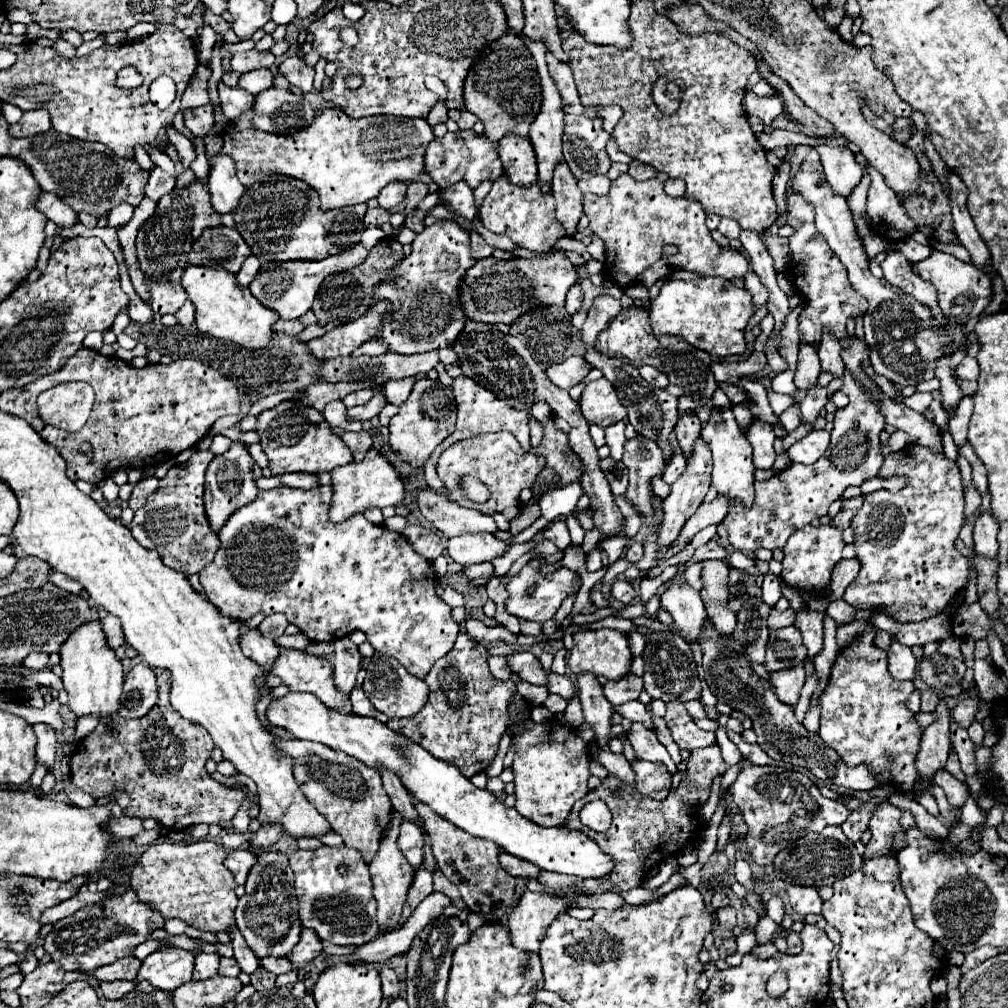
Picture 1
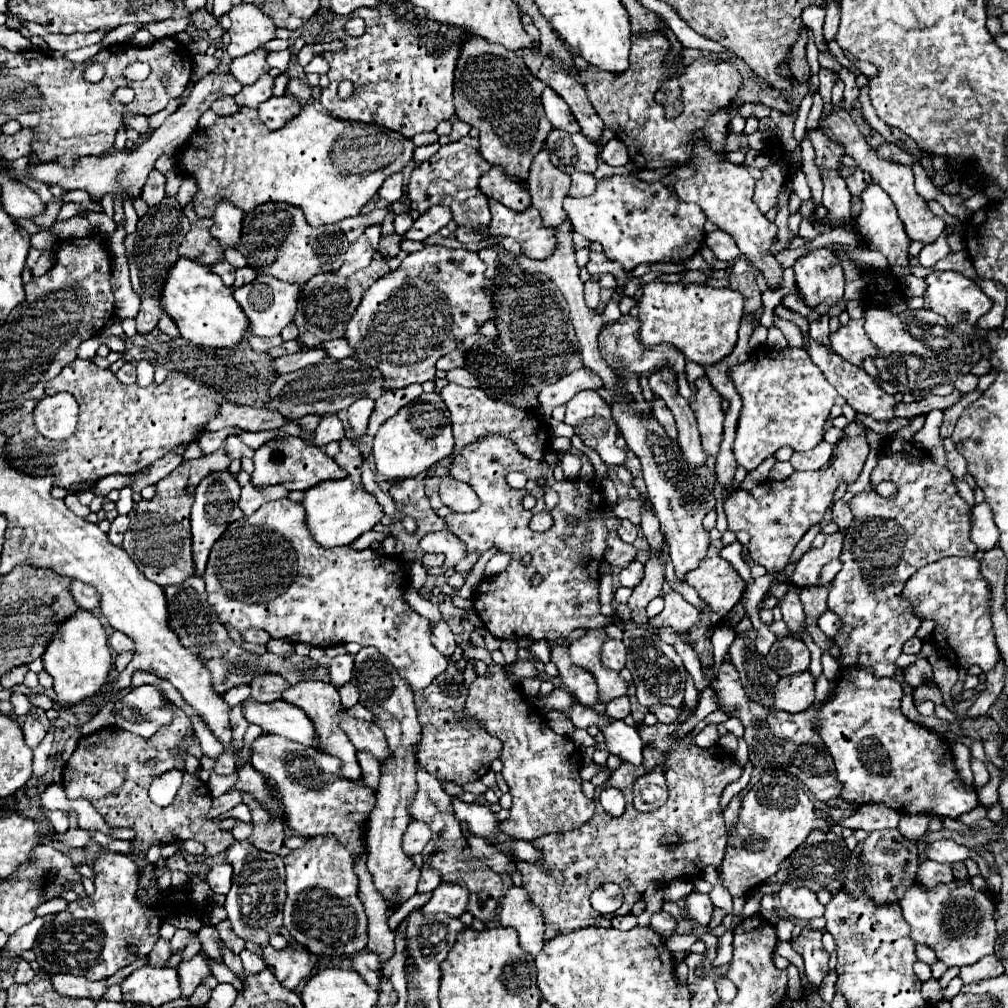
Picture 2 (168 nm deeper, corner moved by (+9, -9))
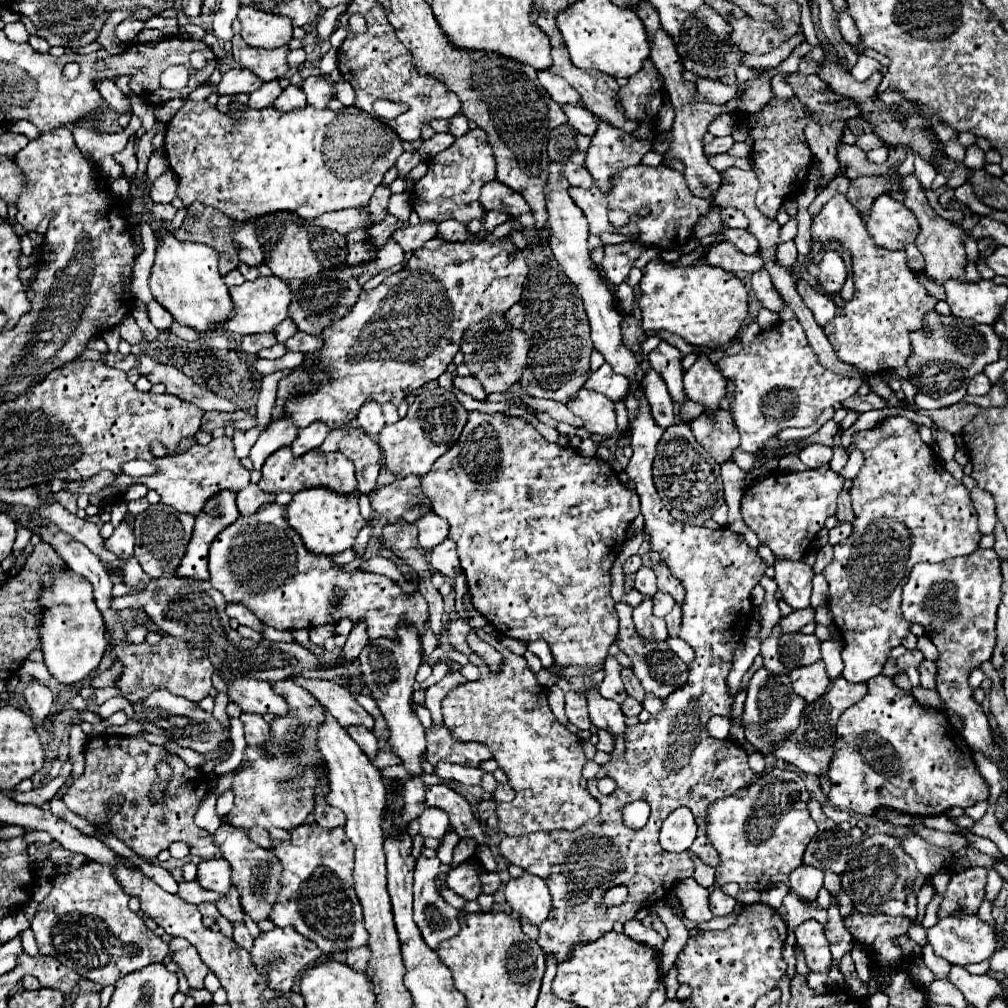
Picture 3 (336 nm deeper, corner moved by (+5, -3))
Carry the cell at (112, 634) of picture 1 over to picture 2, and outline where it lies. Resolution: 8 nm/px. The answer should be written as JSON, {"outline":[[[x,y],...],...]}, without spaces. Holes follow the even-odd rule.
{"outline":[[[114,632],[110,636],[110,646],[114,648],[114,652],[124,652],[124,650],[134,650],[134,642],[122,634],[122,632]]]}

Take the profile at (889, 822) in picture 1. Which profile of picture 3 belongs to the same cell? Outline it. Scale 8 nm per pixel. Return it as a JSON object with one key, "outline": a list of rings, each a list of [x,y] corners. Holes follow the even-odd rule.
{"outline":[[[872,834],[858,848],[858,856],[852,856],[852,862],[842,872],[842,888],[850,896],[854,908],[862,914],[884,912],[888,916],[908,916],[916,918],[916,896],[926,880],[916,870],[916,864],[906,856],[902,848],[902,838],[890,834]]]}

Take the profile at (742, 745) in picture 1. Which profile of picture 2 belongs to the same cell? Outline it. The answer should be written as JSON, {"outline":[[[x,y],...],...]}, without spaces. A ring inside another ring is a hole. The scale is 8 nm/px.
{"outline":[[[688,676],[688,682],[686,682],[686,696],[684,696],[684,706],[686,708],[696,708],[698,704],[698,690],[694,686],[694,680],[692,676]]]}

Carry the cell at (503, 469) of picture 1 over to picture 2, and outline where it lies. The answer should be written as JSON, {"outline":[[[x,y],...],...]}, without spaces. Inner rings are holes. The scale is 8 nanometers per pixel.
{"outline":[[[488,434],[468,446],[464,446],[450,464],[450,476],[454,480],[464,480],[480,498],[480,508],[470,514],[458,514],[448,510],[448,506],[440,500],[438,486],[440,478],[430,476],[424,478],[426,496],[432,502],[434,512],[446,522],[448,530],[454,532],[464,544],[466,552],[482,554],[490,548],[498,552],[506,552],[512,556],[506,570],[484,576],[480,584],[474,588],[472,602],[476,614],[482,618],[486,630],[500,640],[514,638],[532,638],[532,640],[546,640],[550,642],[550,658],[560,672],[560,678],[568,686],[568,692],[584,706],[594,706],[598,702],[598,690],[594,676],[576,666],[568,654],[568,638],[578,628],[606,628],[608,620],[600,614],[598,602],[598,584],[600,574],[598,568],[604,560],[606,550],[606,536],[616,532],[620,526],[620,518],[612,510],[608,510],[606,498],[602,496],[604,490],[588,478],[574,478],[558,482],[552,476],[552,468],[544,460],[532,460],[524,456],[516,444],[500,434]],[[510,472],[526,474],[528,482],[526,488],[514,490],[506,484],[506,476]],[[536,476],[546,476],[546,486],[554,488],[560,494],[558,506],[552,510],[554,526],[546,532],[532,532],[528,528],[530,518],[544,508],[544,488],[536,484]],[[530,492],[538,504],[534,510],[522,508],[522,496]],[[566,516],[574,516],[576,522],[568,524]],[[524,554],[532,556],[532,562],[524,566],[520,560]],[[540,574],[542,582],[532,586],[532,576]],[[558,640],[562,642],[558,644]]]}

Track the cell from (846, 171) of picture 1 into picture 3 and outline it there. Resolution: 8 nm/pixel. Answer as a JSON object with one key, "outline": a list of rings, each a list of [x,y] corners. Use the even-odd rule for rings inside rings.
{"outline":[[[842,194],[830,198],[814,218],[812,238],[822,244],[828,240],[840,240],[852,252],[854,298],[846,302],[844,308],[838,308],[834,320],[824,328],[838,358],[868,374],[894,368],[900,378],[908,378],[908,370],[904,366],[910,354],[908,332],[922,328],[922,318],[926,312],[934,310],[936,298],[932,298],[924,286],[918,284],[916,274],[906,264],[904,251],[874,246],[858,210],[854,210]]]}

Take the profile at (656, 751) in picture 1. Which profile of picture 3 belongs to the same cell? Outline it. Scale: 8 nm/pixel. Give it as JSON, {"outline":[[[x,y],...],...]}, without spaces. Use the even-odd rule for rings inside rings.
{"outline":[[[596,688],[588,690],[586,698],[588,698],[588,712],[590,712],[592,724],[596,728],[608,730],[612,736],[622,736],[626,730],[626,724],[624,724],[624,714],[620,706],[612,700],[602,698]]]}

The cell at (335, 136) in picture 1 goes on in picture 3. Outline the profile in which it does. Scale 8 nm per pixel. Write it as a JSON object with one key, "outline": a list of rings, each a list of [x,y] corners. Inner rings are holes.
{"outline":[[[208,100],[186,102],[168,122],[166,132],[166,158],[172,172],[178,176],[182,202],[190,206],[198,200],[238,222],[276,210],[290,210],[304,220],[314,220],[332,210],[364,208],[402,152],[404,146],[398,134],[388,124],[356,106],[316,110],[306,104],[294,112],[278,112],[272,106],[260,110],[250,108],[240,120],[234,120],[218,112]]]}

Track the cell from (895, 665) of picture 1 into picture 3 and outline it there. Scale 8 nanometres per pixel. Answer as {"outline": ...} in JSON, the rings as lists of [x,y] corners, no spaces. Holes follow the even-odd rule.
{"outline":[[[900,416],[886,418],[876,428],[856,434],[854,444],[866,456],[866,462],[854,478],[854,486],[850,490],[854,530],[842,544],[834,546],[834,560],[824,568],[824,576],[830,586],[828,608],[844,644],[842,676],[848,682],[866,682],[882,672],[890,650],[900,646],[910,632],[912,624],[904,620],[900,610],[900,594],[914,564],[942,562],[954,556],[966,556],[978,548],[982,534],[978,532],[978,516],[970,504],[970,496],[966,494],[964,484],[954,480],[934,450],[922,442],[916,422]]]}

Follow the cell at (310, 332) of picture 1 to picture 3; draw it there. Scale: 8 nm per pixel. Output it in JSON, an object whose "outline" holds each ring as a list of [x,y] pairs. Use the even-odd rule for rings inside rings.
{"outline":[[[276,344],[276,346],[270,346],[270,348],[266,348],[266,350],[262,350],[262,352],[258,352],[258,356],[260,358],[280,358],[280,356],[284,356],[288,352],[288,348],[286,348],[286,344]]]}

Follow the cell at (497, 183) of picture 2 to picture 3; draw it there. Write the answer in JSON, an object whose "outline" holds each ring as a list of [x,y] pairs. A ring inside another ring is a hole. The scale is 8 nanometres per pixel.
{"outline":[[[492,180],[482,186],[480,192],[480,202],[486,210],[500,210],[510,216],[514,216],[524,228],[534,228],[534,216],[530,212],[530,206],[526,200],[514,192],[512,188],[504,186],[498,180]]]}

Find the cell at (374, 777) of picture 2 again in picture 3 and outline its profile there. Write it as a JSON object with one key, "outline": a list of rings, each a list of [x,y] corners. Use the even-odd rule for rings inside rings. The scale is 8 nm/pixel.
{"outline":[[[354,726],[354,728],[348,728],[348,734],[358,742],[358,746],[362,748],[362,752],[370,760],[374,760],[378,756],[378,750],[380,750],[378,748],[378,740],[376,740],[376,736],[370,730],[366,730],[362,726]]]}

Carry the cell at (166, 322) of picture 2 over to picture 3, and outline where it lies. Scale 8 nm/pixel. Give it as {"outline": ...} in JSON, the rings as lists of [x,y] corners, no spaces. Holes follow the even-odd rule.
{"outline":[[[152,300],[152,302],[148,304],[148,316],[150,316],[152,324],[154,324],[158,330],[166,330],[166,328],[170,328],[170,324],[174,322],[172,314],[170,314],[164,306],[160,306],[156,300]]]}

